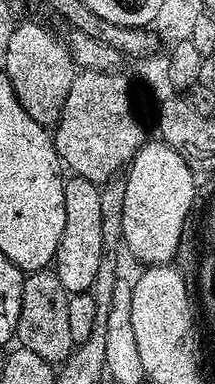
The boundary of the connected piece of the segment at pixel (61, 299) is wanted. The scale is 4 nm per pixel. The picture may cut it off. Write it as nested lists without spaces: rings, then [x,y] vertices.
[[[53,269],[32,270],[23,277],[22,299],[20,300],[20,320],[18,321],[17,341],[24,348],[44,356],[51,364],[61,364],[70,357],[76,344],[72,332],[68,332],[68,300],[64,284],[60,284]]]

